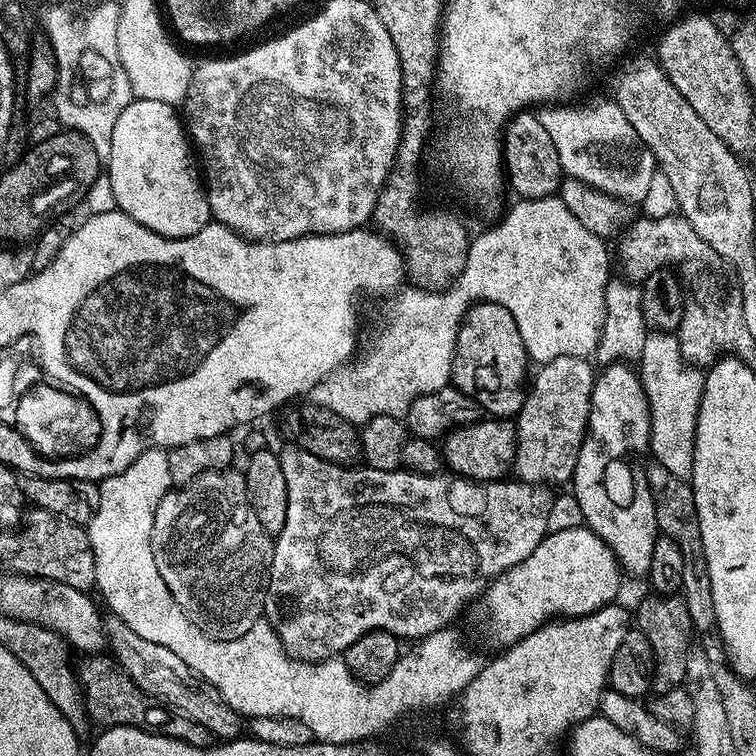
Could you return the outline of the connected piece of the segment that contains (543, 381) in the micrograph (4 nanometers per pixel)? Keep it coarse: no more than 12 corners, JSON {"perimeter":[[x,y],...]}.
{"perimeter":[[554,358],[514,420],[515,475],[571,481],[594,371]]}

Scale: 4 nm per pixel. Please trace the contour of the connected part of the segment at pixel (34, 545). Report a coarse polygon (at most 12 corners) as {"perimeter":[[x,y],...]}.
{"perimeter":[[31,509],[12,573],[95,587],[87,531]]}

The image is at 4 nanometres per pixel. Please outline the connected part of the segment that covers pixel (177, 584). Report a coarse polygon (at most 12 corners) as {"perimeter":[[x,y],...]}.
{"perimeter":[[200,470],[150,526],[162,582],[214,642],[258,623],[273,546],[243,471]]}

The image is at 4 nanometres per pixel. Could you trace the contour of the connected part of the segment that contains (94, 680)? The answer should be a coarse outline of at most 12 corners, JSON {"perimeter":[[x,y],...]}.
{"perimeter":[[88,654],[78,664],[91,723],[162,729],[209,747],[198,722],[148,708],[114,659]]}

